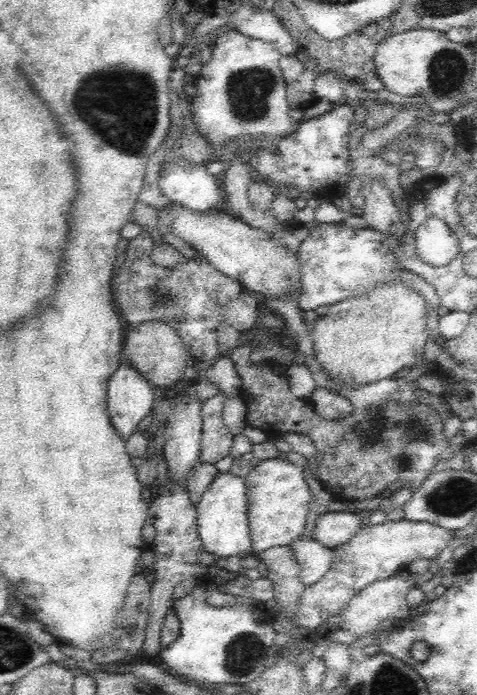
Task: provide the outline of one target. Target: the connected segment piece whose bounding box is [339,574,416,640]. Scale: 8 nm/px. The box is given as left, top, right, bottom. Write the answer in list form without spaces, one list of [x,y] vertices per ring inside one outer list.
[[[409,574],[407,579],[400,579],[399,576],[392,575],[390,578],[369,584],[351,598],[349,604],[342,610],[339,626],[352,632],[359,640],[364,638],[369,640],[381,629],[380,624],[386,618],[393,618],[395,621],[409,618],[413,611],[406,602],[406,594],[415,587],[415,577],[416,575]]]

